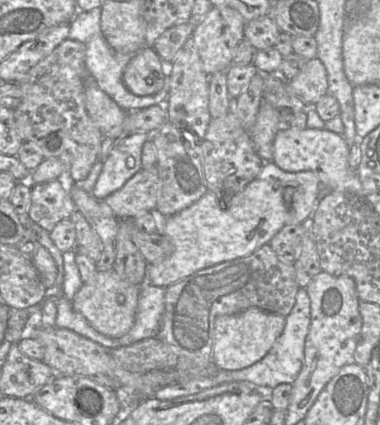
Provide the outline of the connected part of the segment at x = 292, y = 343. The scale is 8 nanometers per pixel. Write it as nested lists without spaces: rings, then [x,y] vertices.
[[[299,288],[295,305],[287,317],[282,334],[269,352],[252,366],[237,371],[218,371],[212,375],[197,376],[182,383],[165,386],[155,392],[157,400],[173,400],[179,397],[194,395],[201,391],[229,382],[245,382],[255,388],[269,391],[280,384],[293,384],[304,363],[305,341],[311,323],[310,300],[305,288]]]

